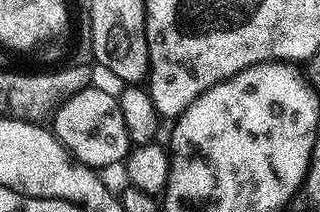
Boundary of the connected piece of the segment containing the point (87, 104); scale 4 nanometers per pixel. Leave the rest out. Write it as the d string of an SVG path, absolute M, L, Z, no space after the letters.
M91 85L77 91L61 104L51 116L51 130L65 150L86 167L102 169L122 162L131 150L127 129L123 125L123 113L119 113L117 96L102 93Z

